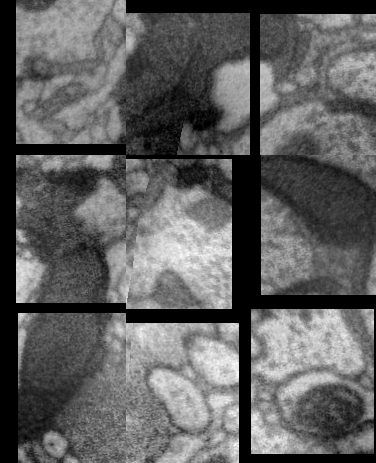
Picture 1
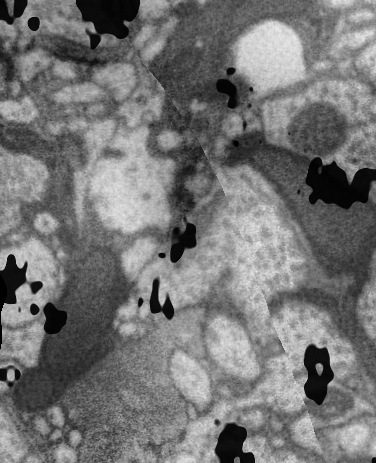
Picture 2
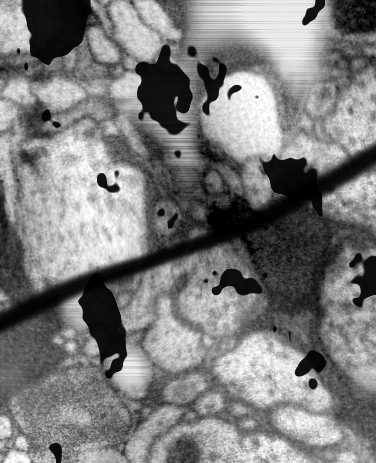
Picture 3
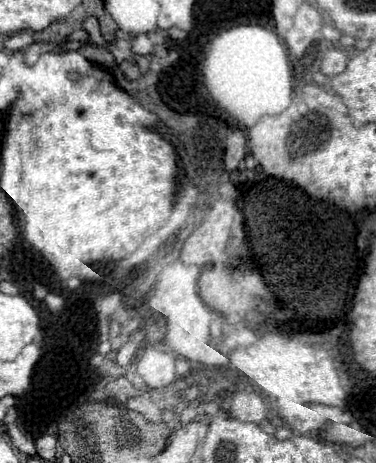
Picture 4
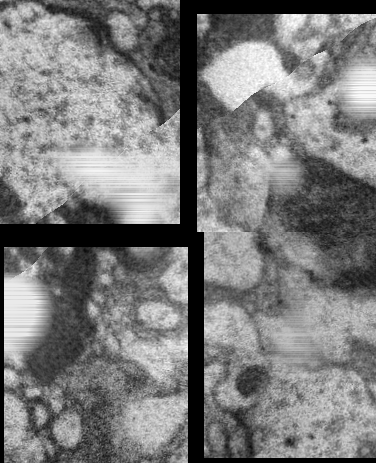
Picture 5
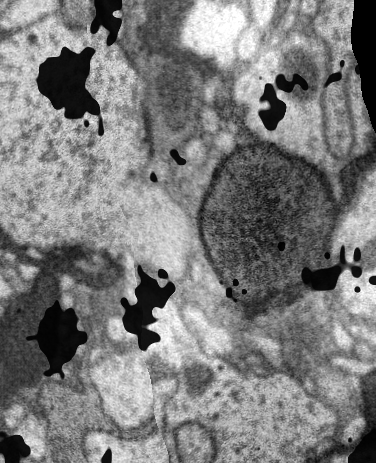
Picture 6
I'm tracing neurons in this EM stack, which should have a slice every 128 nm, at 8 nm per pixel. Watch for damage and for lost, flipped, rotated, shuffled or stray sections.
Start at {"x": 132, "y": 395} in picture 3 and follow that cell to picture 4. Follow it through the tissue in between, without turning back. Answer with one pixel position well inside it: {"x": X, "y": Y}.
{"x": 159, "y": 369}

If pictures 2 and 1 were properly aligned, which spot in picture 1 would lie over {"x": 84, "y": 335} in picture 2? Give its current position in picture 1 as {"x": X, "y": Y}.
{"x": 65, "y": 357}

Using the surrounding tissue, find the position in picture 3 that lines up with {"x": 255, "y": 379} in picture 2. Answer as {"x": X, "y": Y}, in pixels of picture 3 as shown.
{"x": 208, "y": 374}

